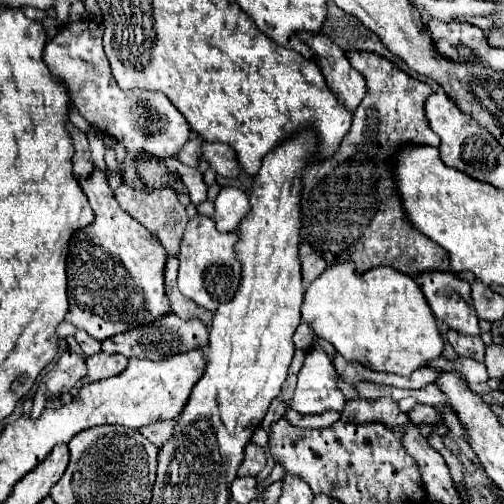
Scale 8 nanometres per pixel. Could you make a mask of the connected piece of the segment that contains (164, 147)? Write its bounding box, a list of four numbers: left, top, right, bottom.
[43,18,191,190]

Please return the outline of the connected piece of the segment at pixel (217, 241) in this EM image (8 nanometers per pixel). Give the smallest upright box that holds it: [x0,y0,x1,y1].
[179,216,241,312]

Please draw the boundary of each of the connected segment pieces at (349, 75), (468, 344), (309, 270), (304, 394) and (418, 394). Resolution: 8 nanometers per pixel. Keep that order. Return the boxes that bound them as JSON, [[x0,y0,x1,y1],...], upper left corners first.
[[299,32,367,112],[447,330,485,362],[299,242,327,284],[287,344,347,416],[405,383,449,408]]

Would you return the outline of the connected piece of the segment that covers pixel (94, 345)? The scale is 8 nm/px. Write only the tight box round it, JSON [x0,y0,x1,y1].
[75,330,101,356]

